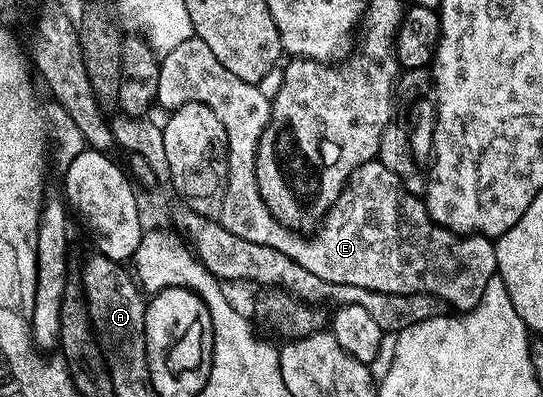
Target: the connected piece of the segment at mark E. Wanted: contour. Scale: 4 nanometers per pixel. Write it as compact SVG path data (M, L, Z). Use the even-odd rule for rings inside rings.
M193 36L185 40L185 44L177 44L173 52L162 55L155 101L160 107L163 105L166 108L184 106L186 102L200 102L217 112L217 120L221 120L227 137L227 177L217 221L233 232L233 236L241 236L241 240L253 240L253 244L265 244L265 248L277 248L277 252L285 252L289 260L297 260L301 268L309 268L309 272L313 272L313 276L321 276L321 280L329 280L333 284L353 284L373 292L432 294L446 302L455 312L474 310L481 296L485 296L489 280L496 277L497 256L492 239L482 234L455 234L438 226L429 216L426 201L409 193L402 180L393 176L393 172L389 172L389 168L377 160L361 164L361 168L353 171L341 196L337 196L333 208L323 217L314 236L293 236L291 229L283 226L273 216L273 212L265 208L265 200L261 200L261 192L257 188L255 157L261 136L271 119L271 99L259 91L256 83L237 80L237 76L233 76L233 72L229 72L229 68L225 68L217 56L213 56L205 40Z

